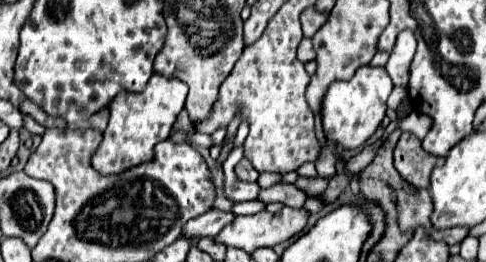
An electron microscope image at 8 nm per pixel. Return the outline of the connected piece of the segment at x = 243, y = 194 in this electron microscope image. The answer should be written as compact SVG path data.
M241 145L231 151L223 164L223 193L231 203L251 201L259 195L257 183L243 183L243 181L236 179L234 168L243 157L244 149Z

